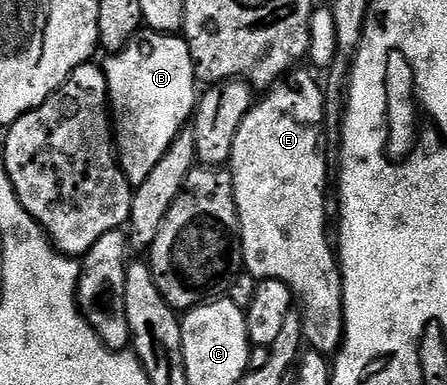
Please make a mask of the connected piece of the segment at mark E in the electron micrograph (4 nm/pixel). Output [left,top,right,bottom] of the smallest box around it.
[229,69,343,356]

